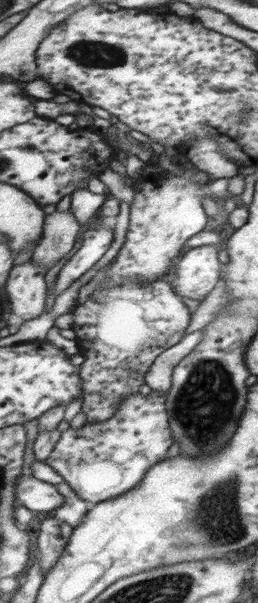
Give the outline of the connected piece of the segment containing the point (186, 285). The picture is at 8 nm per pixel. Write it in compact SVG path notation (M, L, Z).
M197 246L180 256L175 272L167 281L177 294L201 302L219 283L221 264L217 261L219 246Z

